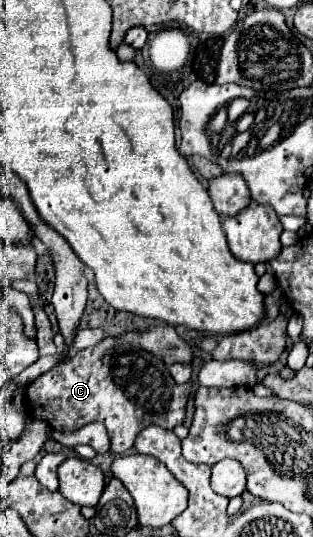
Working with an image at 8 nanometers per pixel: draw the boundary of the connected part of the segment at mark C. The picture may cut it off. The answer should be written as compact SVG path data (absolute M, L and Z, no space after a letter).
M106 337L98 345L78 351L60 367L50 369L48 373L34 379L32 385L28 385L26 389L26 407L28 413L32 409L34 415L40 413L44 419L48 419L50 427L60 433L78 431L80 427L92 421L102 421L108 429L110 451L126 453L128 449L134 447L136 435L148 425L158 425L162 429L174 429L176 425L182 425L186 417L186 403L190 399L190 391L192 391L192 381L184 385L176 385L164 361L160 361L160 357L144 351L140 345L130 343L126 337Z

